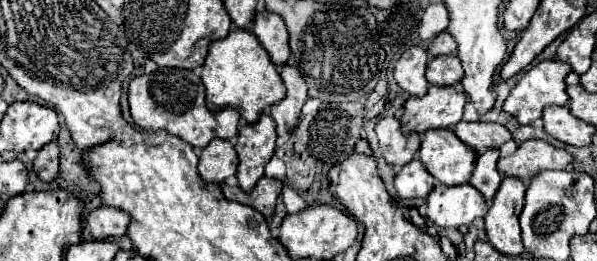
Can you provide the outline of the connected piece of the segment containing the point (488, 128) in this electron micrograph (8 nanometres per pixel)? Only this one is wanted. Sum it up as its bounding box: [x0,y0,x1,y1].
[455,120,511,152]

